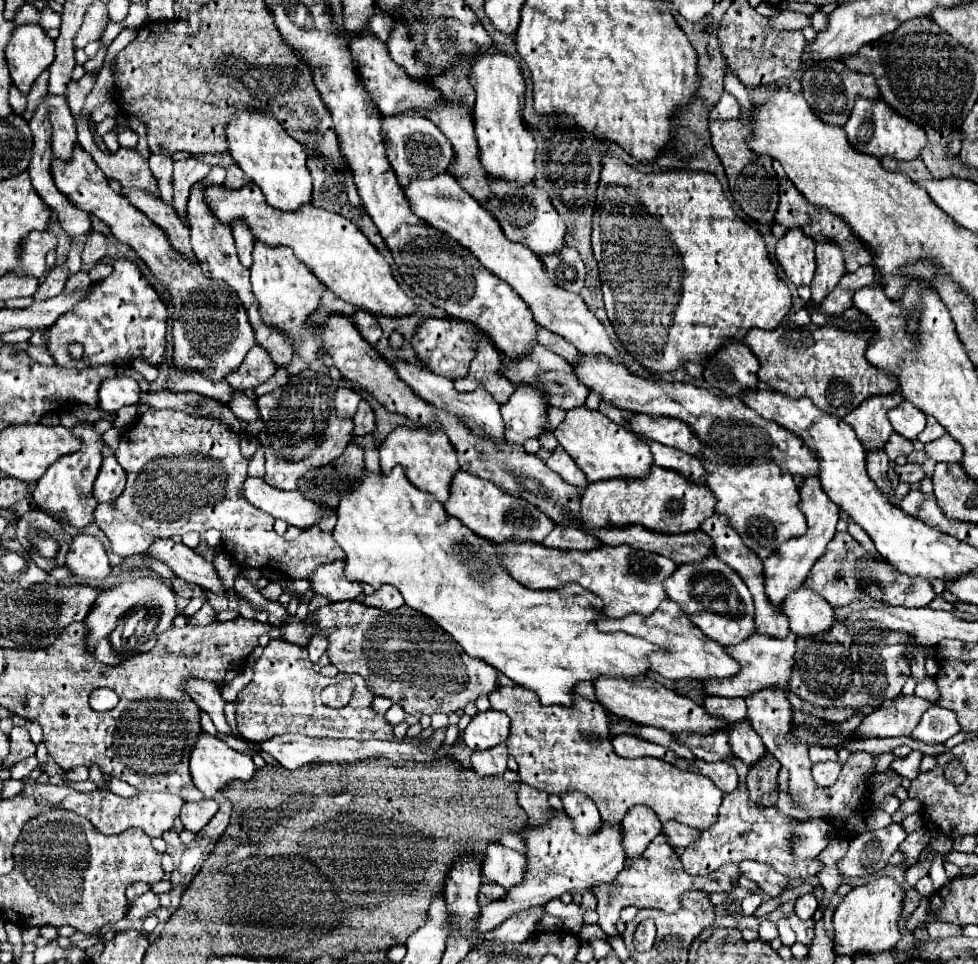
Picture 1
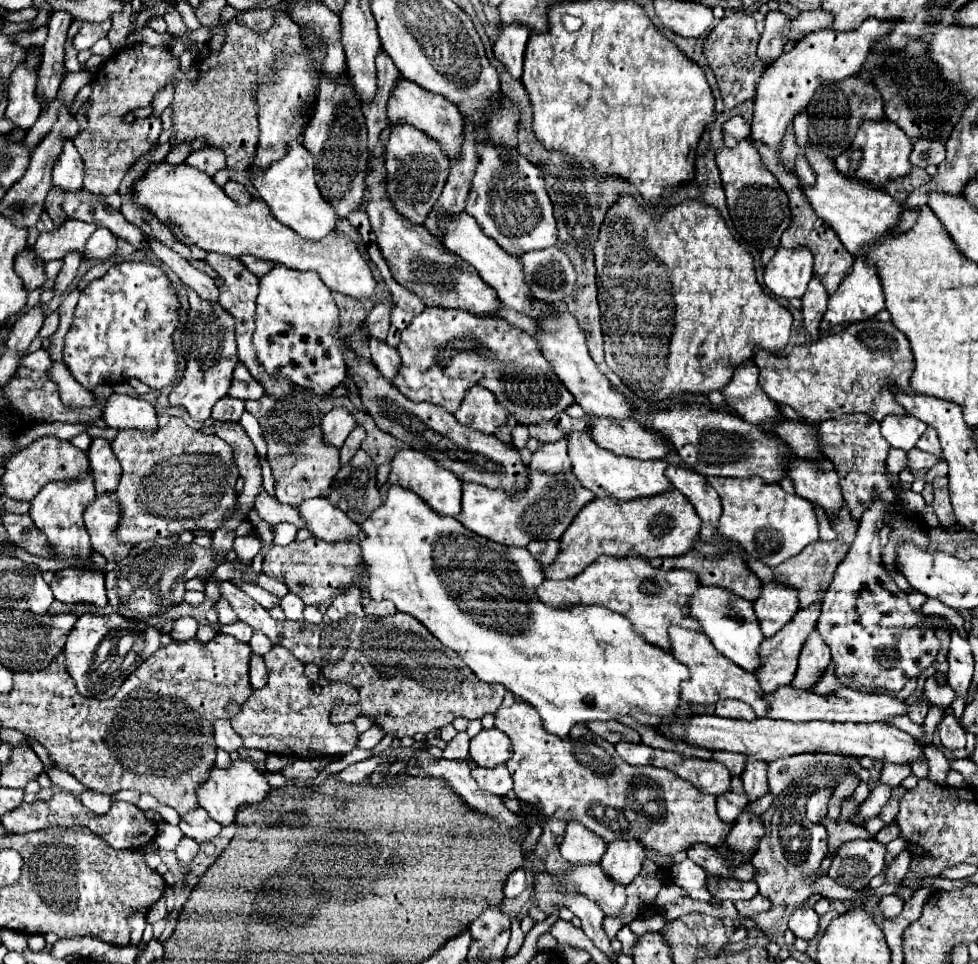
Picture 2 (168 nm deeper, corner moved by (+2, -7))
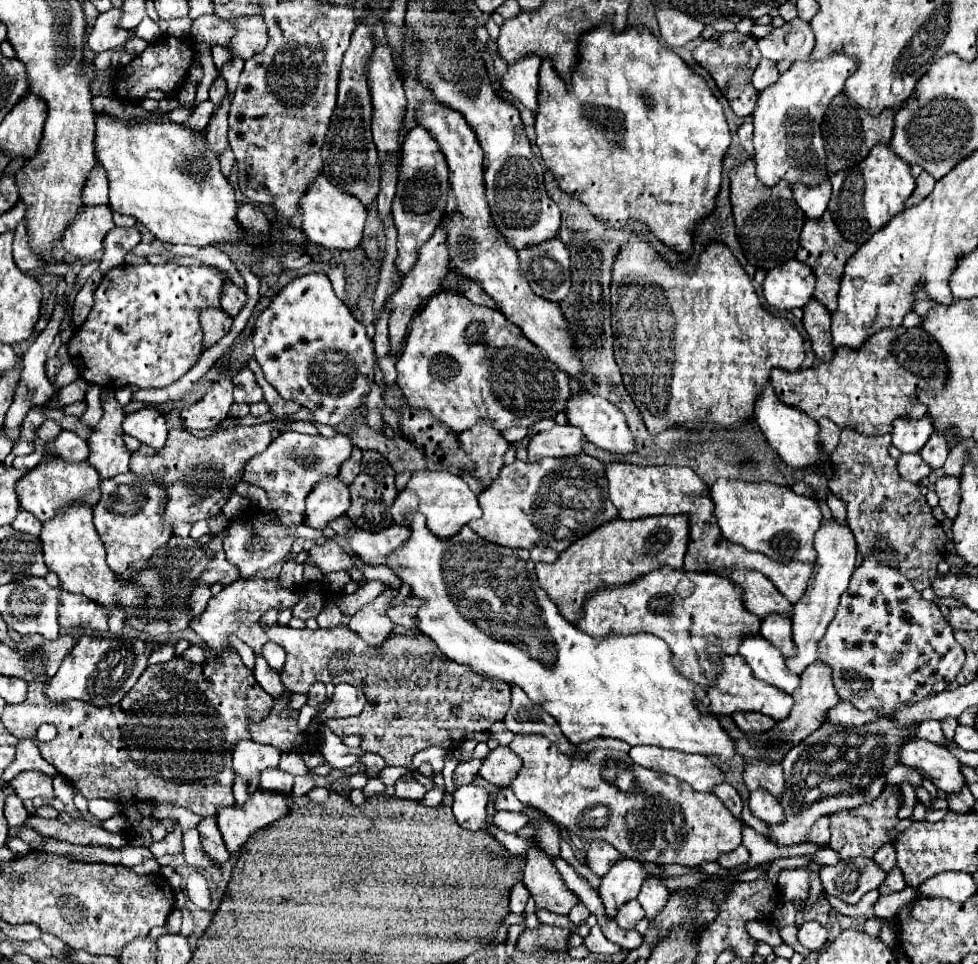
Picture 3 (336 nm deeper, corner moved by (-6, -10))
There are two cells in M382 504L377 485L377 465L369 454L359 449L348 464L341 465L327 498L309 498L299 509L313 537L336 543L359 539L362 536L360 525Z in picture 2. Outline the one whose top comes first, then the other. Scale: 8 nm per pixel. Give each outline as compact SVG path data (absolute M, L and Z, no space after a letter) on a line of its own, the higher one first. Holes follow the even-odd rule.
M359 449L348 464L341 465L327 499L358 525L383 504L377 485L377 465L369 454Z
M309 498L302 502L299 509L308 531L317 539L336 543L355 541L362 536L360 525L327 498Z

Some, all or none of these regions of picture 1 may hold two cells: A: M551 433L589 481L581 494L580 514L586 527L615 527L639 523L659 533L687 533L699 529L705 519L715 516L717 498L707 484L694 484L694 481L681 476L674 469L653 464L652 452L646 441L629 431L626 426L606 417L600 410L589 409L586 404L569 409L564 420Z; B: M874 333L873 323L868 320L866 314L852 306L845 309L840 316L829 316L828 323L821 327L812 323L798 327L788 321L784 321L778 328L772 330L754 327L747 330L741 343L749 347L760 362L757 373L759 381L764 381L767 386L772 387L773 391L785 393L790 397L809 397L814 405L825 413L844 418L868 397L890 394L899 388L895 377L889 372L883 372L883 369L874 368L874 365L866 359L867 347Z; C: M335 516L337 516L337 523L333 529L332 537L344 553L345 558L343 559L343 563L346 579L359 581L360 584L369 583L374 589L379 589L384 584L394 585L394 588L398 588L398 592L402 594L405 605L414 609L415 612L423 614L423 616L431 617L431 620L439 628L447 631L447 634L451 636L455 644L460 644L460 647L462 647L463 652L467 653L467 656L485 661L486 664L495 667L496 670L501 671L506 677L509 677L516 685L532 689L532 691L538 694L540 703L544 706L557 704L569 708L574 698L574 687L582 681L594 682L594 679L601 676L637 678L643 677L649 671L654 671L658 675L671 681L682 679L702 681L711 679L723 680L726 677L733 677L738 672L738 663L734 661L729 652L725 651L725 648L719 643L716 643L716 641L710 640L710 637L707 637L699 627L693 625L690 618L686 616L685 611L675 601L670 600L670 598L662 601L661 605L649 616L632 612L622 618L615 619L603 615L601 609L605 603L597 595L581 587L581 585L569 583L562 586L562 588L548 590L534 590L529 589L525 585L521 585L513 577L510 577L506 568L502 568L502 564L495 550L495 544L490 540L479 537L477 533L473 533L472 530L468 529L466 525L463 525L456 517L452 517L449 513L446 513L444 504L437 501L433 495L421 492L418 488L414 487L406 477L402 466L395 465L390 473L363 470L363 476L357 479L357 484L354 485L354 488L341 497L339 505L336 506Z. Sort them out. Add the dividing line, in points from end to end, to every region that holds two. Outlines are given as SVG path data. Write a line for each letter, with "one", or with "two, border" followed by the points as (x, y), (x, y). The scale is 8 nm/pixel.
A: two, border (652, 463), (647, 474), (639, 479), (617, 476), (614, 479), (600, 479), (589, 483)
B: one
C: two, border (601, 613), (593, 624), (602, 632), (626, 632), (656, 646), (645, 657), (650, 670)

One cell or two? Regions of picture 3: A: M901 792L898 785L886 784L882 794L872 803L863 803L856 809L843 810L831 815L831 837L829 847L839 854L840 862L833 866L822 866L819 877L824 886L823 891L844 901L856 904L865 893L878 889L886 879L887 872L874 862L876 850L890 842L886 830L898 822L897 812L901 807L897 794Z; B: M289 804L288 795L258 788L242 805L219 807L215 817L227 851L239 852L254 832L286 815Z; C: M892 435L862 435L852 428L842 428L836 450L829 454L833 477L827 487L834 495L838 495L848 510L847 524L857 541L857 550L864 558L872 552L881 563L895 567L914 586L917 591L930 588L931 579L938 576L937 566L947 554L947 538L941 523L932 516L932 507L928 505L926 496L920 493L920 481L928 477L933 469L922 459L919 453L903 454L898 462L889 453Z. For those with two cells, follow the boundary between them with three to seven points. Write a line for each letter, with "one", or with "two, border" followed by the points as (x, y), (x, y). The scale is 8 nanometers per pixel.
A: two, border (872, 858), (870, 856), (858, 855), (840, 860)
B: one
C: two, border (897, 462), (899, 474), (904, 479), (919, 484)

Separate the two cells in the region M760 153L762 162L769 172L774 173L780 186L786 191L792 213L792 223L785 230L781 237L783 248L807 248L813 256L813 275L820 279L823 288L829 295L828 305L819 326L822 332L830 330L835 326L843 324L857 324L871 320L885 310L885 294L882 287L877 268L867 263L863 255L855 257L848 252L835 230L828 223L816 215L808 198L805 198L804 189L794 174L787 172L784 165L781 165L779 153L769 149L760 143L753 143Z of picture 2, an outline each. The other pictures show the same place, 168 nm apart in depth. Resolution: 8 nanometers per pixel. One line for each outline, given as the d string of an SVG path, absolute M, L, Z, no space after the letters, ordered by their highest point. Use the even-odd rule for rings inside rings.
M753 143L760 153L762 162L769 172L774 173L774 177L778 179L780 186L786 191L789 199L789 205L792 213L792 223L785 230L781 237L781 246L783 248L807 248L813 256L813 275L820 279L823 288L826 289L828 295L834 294L838 285L844 277L851 272L853 260L855 258L852 253L848 252L844 244L841 244L840 238L835 230L828 223L816 215L812 205L809 204L808 198L805 198L804 189L799 184L799 180L794 174L787 172L784 165L781 165L779 153L774 149L769 149L760 143Z
M861 255L854 258L851 272L840 282L836 292L829 295L827 309L819 328L822 332L826 332L835 326L857 324L858 322L871 320L885 308L885 294L877 268L867 263L865 257Z

